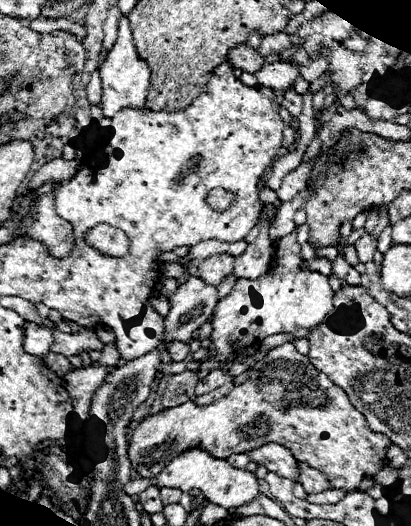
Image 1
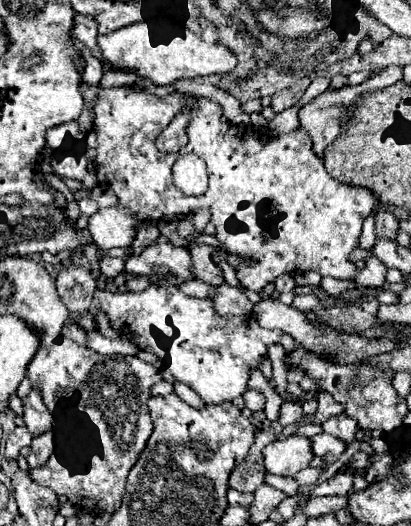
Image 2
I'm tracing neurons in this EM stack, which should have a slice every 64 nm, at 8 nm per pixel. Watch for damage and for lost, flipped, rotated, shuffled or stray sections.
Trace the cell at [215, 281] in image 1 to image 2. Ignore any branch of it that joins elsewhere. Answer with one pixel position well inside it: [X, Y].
[206, 269]

